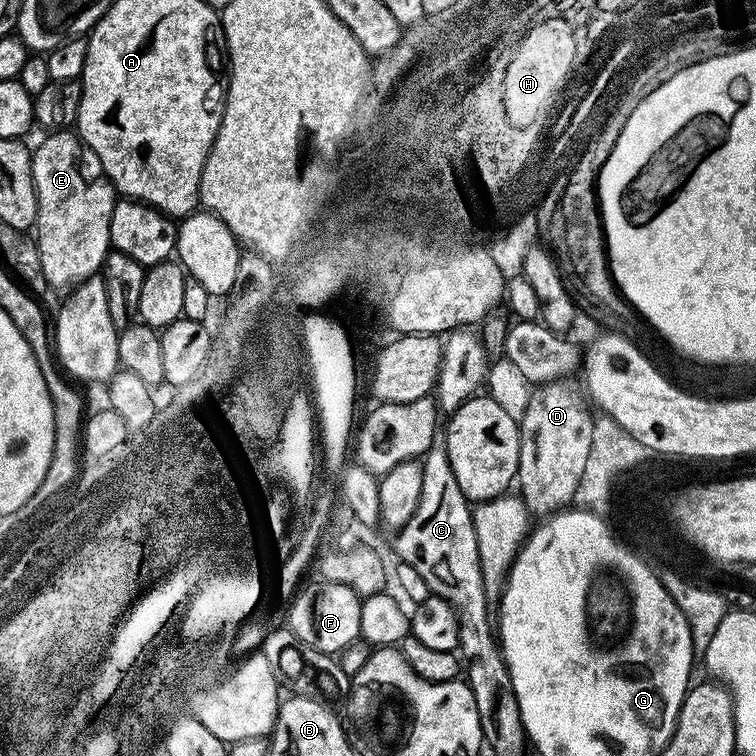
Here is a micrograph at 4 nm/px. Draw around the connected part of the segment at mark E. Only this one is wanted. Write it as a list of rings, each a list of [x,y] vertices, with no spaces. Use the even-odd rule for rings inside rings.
[[[75,131],[45,137],[32,152],[32,177],[38,198],[34,239],[49,289],[67,293],[103,269],[110,251],[110,214],[118,193]]]

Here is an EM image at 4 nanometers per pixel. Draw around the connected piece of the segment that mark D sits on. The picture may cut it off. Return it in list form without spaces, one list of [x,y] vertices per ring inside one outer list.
[[[565,378],[562,380],[555,380],[549,384],[542,384],[536,387],[533,387],[532,397],[528,399],[528,408],[523,412],[521,416],[518,417],[518,423],[520,426],[520,453],[518,454],[518,470],[516,471],[515,483],[520,484],[520,489],[518,489],[518,495],[521,500],[524,501],[524,504],[527,506],[529,513],[536,514],[536,512],[544,512],[540,514],[551,514],[557,510],[564,510],[569,507],[576,499],[576,491],[579,488],[579,480],[582,478],[583,471],[586,465],[586,458],[589,457],[590,446],[593,441],[593,421],[594,416],[587,412],[584,409],[584,400],[585,397],[582,395],[581,389],[575,388],[572,385],[573,381],[571,379]]]

